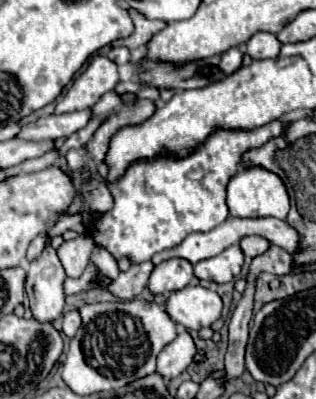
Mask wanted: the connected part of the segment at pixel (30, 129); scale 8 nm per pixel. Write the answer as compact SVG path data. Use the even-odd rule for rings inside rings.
M82 109L64 115L48 115L34 123L24 125L18 137L28 141L44 141L44 139L56 141L60 137L70 137L74 131L86 127L90 119L92 119L92 109Z

